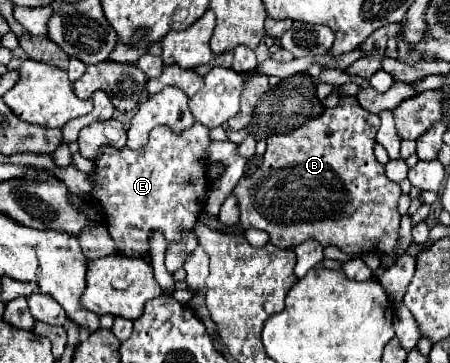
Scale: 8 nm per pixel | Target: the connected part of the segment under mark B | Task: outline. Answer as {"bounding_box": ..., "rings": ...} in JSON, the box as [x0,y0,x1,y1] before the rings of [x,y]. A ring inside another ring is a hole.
{"bounding_box":[233,96,401,256],"rings":[[[341,96],[335,108],[327,108],[321,116],[307,120],[303,126],[285,134],[269,136],[261,166],[251,176],[241,178],[233,188],[241,230],[265,230],[271,236],[271,244],[277,248],[291,248],[313,238],[323,248],[337,246],[349,254],[379,250],[391,256],[399,236],[401,216],[397,212],[397,200],[401,188],[385,176],[385,166],[375,160],[373,146],[379,124],[379,116],[363,110],[353,96]]]}

